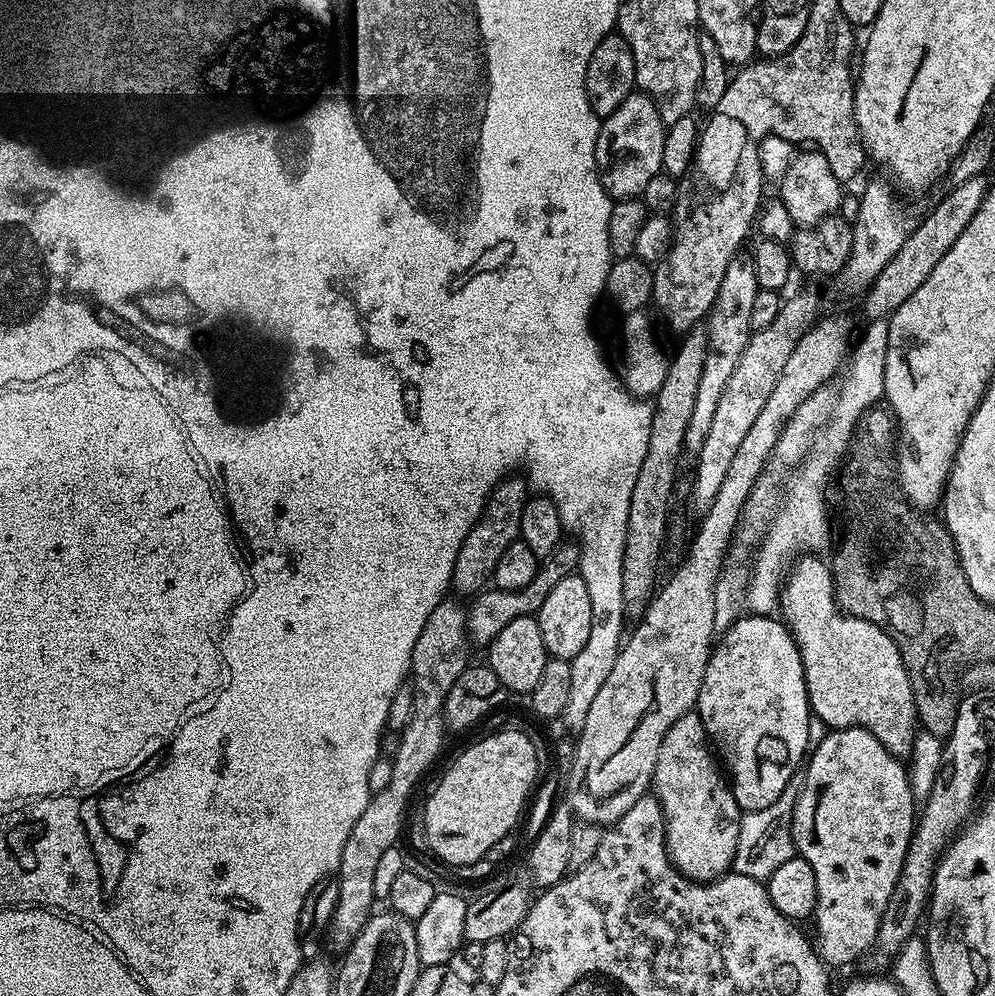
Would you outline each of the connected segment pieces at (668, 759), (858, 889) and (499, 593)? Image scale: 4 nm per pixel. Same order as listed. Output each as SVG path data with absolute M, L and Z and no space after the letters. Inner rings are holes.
M693 710L682 714L682 718L666 730L666 738L662 738L652 788L664 811L668 857L689 880L707 882L732 868L742 813L729 781L722 772L720 777L719 771L700 713Z
M838 728L825 734L822 742L811 749L806 760L806 767L802 772L800 793L792 811L792 842L798 855L806 862L810 862L810 870L814 870L814 883L817 886L816 910L814 913L814 921L816 920L814 949L825 965L835 969L834 967L840 968L843 964L852 964L859 956L866 955L871 950L872 944L874 948L874 945L879 941L882 920L892 901L892 895L902 870L902 862L906 858L906 850L912 841L914 825L917 820L918 808L912 801L908 768L891 752L888 752L886 746L882 746L882 742L878 742L878 738L874 738L874 734L870 734L864 728Z
M564 542L548 556L541 559L540 571L537 572L534 582L522 586L522 590L502 590L492 586L481 591L473 599L477 600L473 602L472 606L467 607L468 635L471 643L476 646L477 644L487 646L492 643L494 638L498 638L498 634L502 634L503 628L509 622L514 622L514 618L535 616L539 612L542 602L546 602L546 594L550 594L550 590L554 586L558 586L558 582L562 582L562 578L573 575L580 567L579 543L567 544L567 542Z

